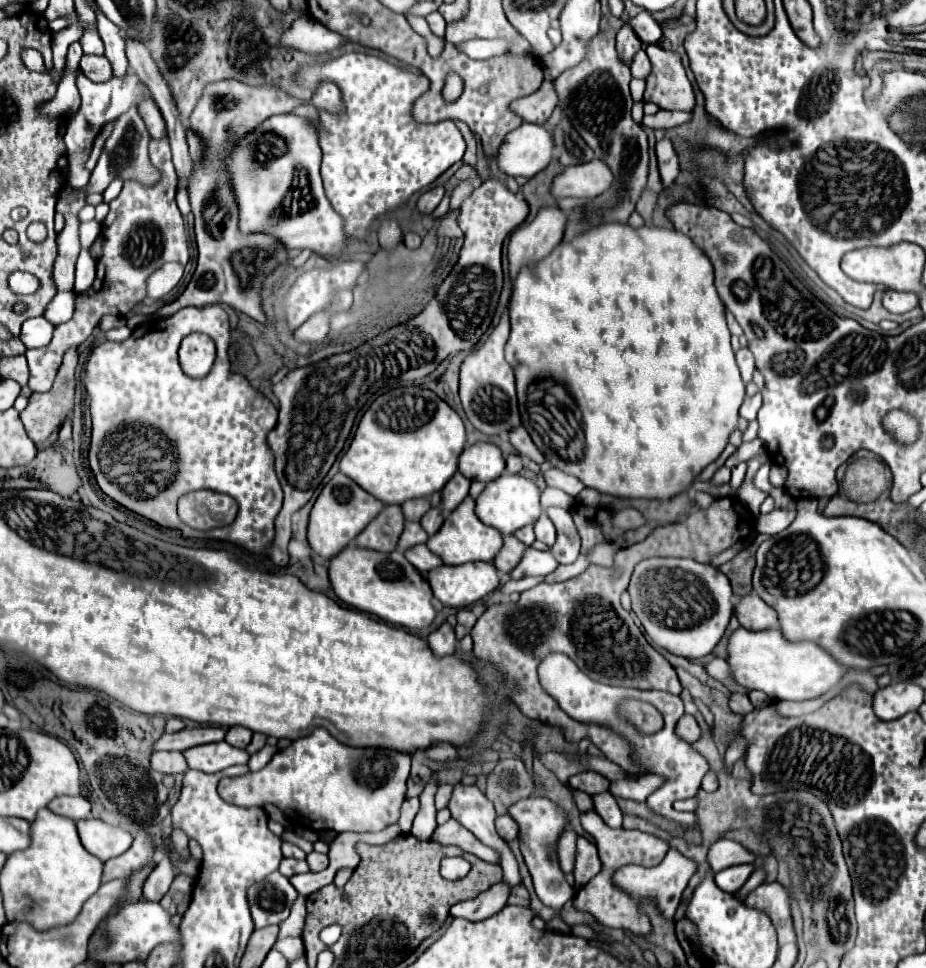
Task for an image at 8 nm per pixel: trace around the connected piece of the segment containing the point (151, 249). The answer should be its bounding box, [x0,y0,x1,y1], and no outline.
[26,138,188,392]

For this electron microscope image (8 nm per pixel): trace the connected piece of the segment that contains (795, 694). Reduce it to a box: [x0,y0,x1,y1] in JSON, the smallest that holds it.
[728,628,846,700]

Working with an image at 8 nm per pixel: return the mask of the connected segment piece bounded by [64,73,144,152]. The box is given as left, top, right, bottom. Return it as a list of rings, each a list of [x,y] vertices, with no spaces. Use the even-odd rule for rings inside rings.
[[[80,73],[76,78],[76,86],[78,86],[80,96],[82,96],[82,106],[76,114],[72,114],[68,118],[64,144],[66,144],[66,150],[70,150],[70,152],[90,148],[94,144],[94,138],[96,138],[96,136],[92,136],[92,132],[98,132],[106,122],[116,120],[118,116],[122,116],[130,108],[138,108],[140,102],[144,100],[144,84],[140,82],[140,78],[136,74],[126,74],[122,78],[112,78],[108,82],[96,84],[92,80],[88,80],[83,73]]]

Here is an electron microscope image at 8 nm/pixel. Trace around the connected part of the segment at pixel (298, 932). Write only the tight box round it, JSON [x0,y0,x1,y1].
[278,896,306,938]

